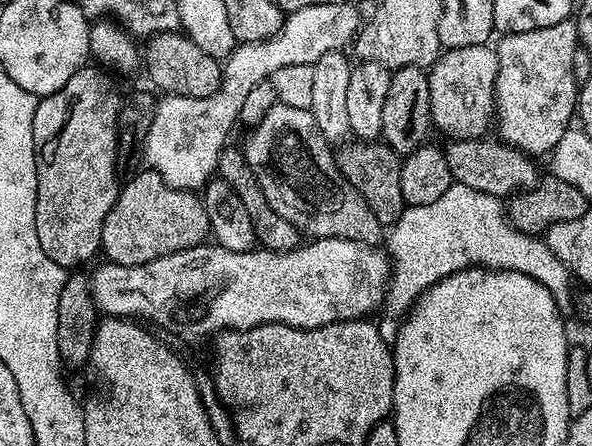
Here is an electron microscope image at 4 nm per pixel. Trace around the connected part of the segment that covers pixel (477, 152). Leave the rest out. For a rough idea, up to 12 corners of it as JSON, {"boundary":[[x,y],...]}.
{"boundary":[[501,140],[446,143],[456,183],[507,200],[539,183],[532,155]]}

